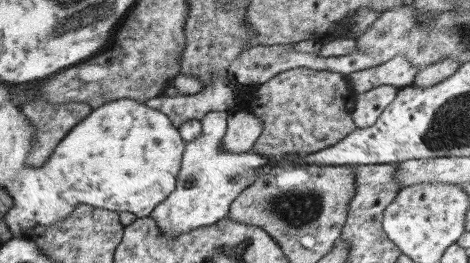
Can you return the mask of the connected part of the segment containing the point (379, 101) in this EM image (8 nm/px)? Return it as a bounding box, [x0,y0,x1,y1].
[351,84,399,128]

